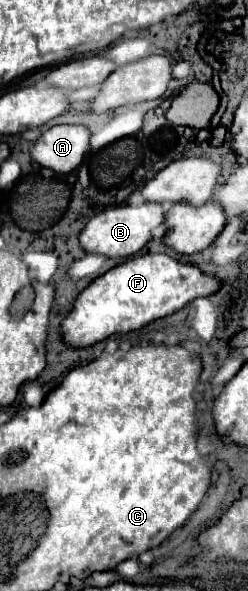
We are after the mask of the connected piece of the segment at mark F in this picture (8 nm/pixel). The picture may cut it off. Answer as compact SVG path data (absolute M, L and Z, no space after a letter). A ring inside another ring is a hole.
M144 254L144 256L134 256L130 260L126 260L124 264L114 266L112 270L108 270L104 276L98 276L74 302L72 312L64 318L62 322L62 336L68 344L72 346L92 346L112 334L122 334L122 332L130 332L136 328L146 326L148 322L156 320L156 318L164 318L170 316L174 312L178 312L180 308L184 308L190 300L200 298L200 296L210 296L214 292L218 292L222 286L222 280L208 276L206 272L202 272L196 264L186 264L182 260L172 258L170 254Z

